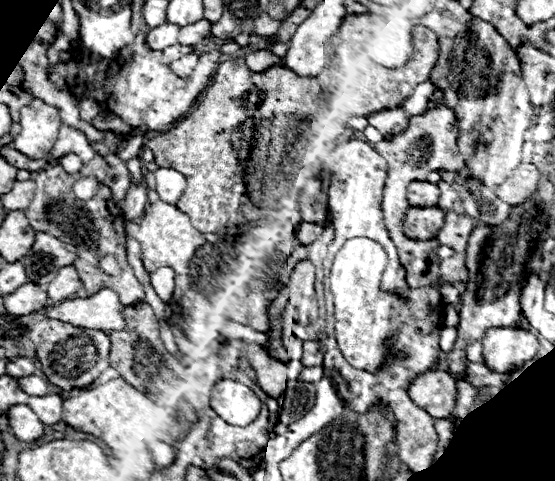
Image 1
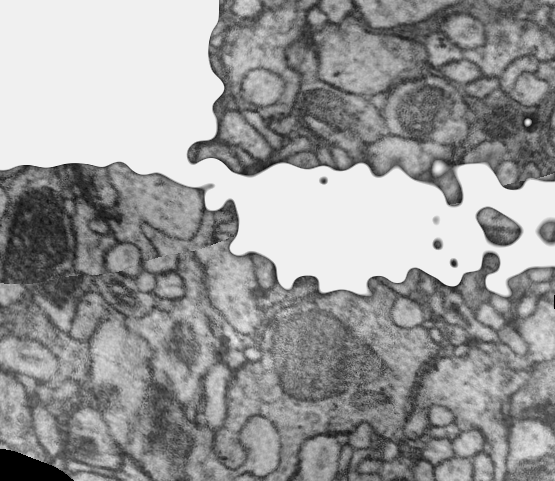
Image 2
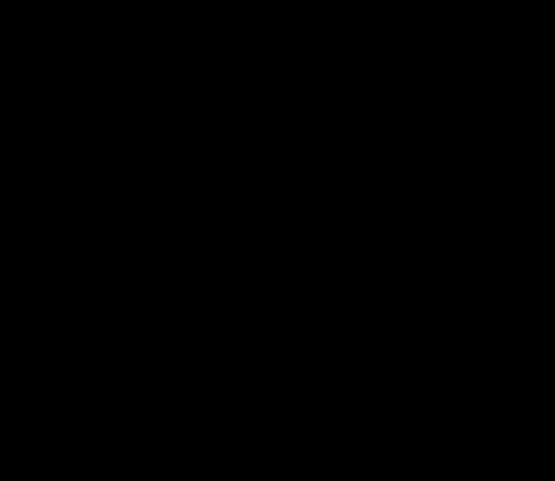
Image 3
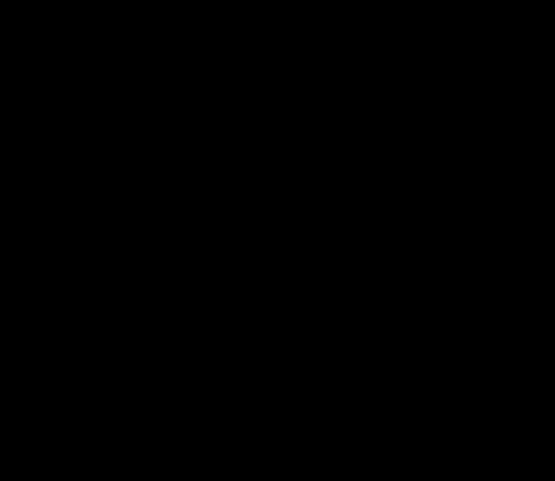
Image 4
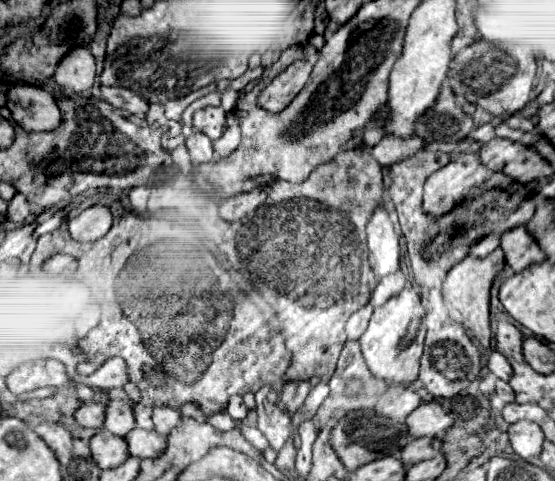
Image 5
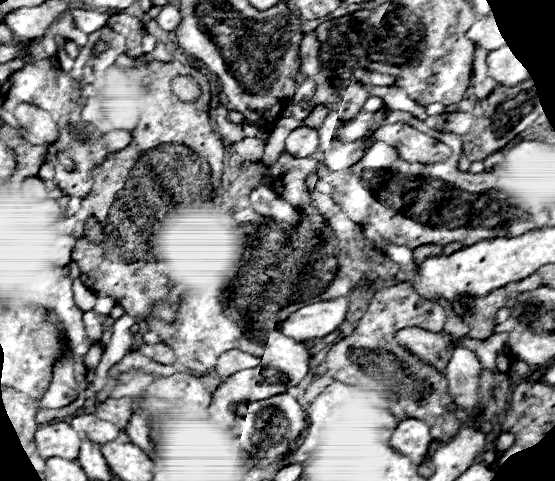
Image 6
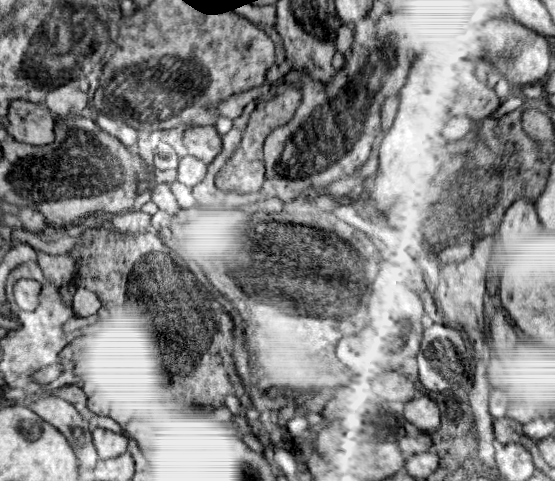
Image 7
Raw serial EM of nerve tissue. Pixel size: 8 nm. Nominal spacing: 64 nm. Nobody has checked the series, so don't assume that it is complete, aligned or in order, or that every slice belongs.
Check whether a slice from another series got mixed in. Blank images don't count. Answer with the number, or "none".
none

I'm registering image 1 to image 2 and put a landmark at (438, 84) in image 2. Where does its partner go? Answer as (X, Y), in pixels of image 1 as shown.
(58, 376)

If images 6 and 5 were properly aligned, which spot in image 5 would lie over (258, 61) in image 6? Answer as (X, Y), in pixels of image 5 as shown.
(108, 150)

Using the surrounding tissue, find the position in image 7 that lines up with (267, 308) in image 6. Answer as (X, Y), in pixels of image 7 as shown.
(328, 286)

